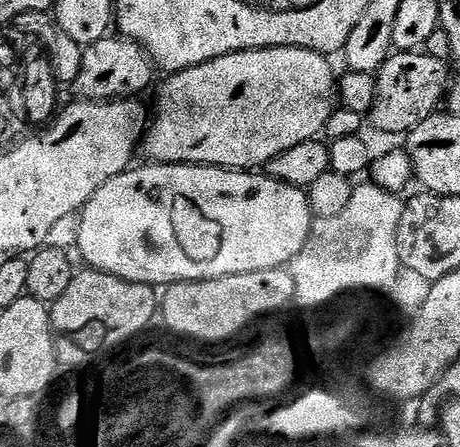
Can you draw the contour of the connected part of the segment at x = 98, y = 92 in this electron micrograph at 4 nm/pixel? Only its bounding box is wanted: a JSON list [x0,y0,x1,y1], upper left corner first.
[74,34,154,100]

